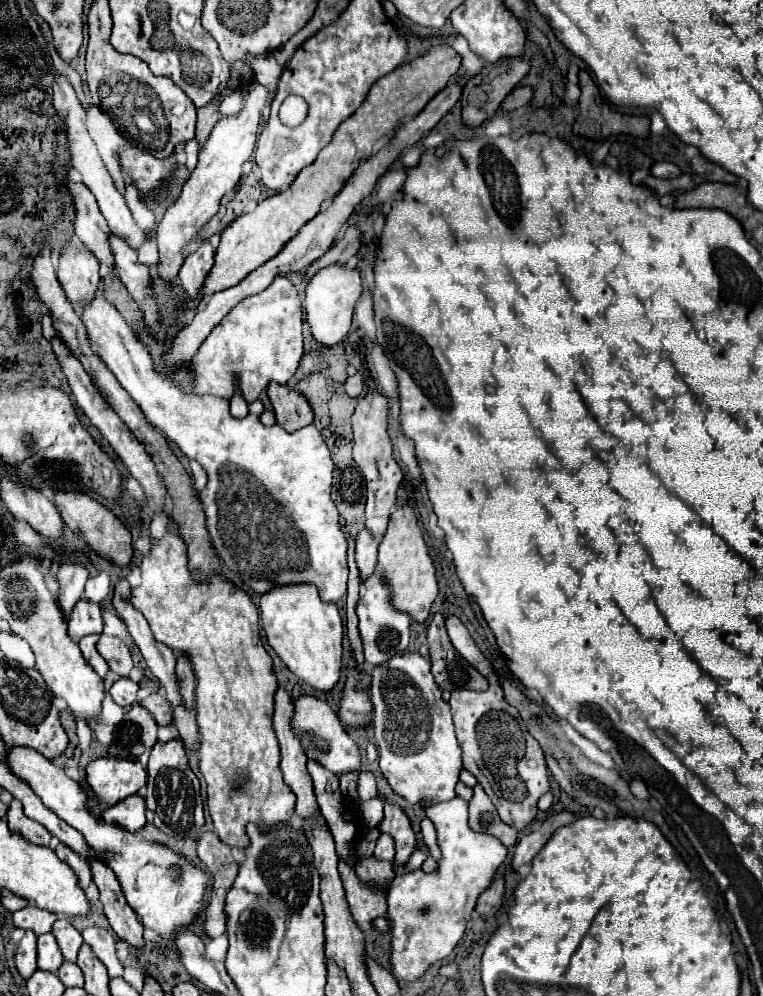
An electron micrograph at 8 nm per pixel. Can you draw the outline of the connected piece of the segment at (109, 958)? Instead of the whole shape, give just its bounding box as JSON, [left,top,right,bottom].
[82,927,122,977]

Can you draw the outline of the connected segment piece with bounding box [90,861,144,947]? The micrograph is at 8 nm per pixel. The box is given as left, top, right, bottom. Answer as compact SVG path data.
M92 861L90 869L94 875L94 883L100 891L104 915L106 915L110 927L114 929L114 933L118 935L118 939L130 943L132 947L144 947L142 925L140 925L134 909L126 903L114 871L100 861Z

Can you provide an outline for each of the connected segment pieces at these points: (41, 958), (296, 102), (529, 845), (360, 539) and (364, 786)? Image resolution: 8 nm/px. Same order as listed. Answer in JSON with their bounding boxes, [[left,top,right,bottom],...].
[[38,933,64,973],[280,95,308,123],[512,811,576,869],[356,529,378,587],[358,770,377,801]]

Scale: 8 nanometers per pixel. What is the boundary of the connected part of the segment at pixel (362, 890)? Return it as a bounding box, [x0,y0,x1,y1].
[340,861,386,931]

